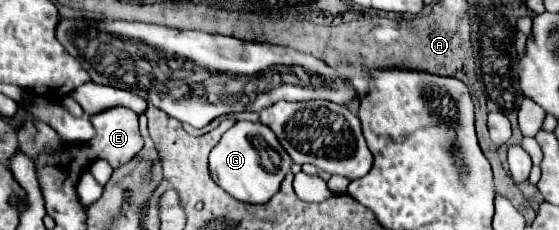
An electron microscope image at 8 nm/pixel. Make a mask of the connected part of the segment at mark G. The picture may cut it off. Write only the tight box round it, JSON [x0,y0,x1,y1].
[209,122,291,204]

